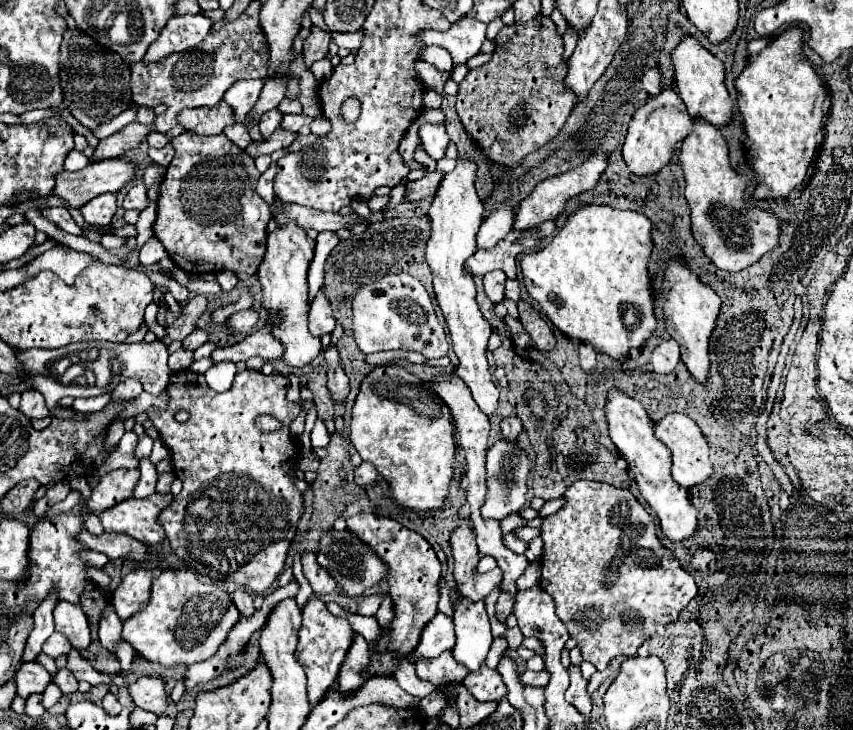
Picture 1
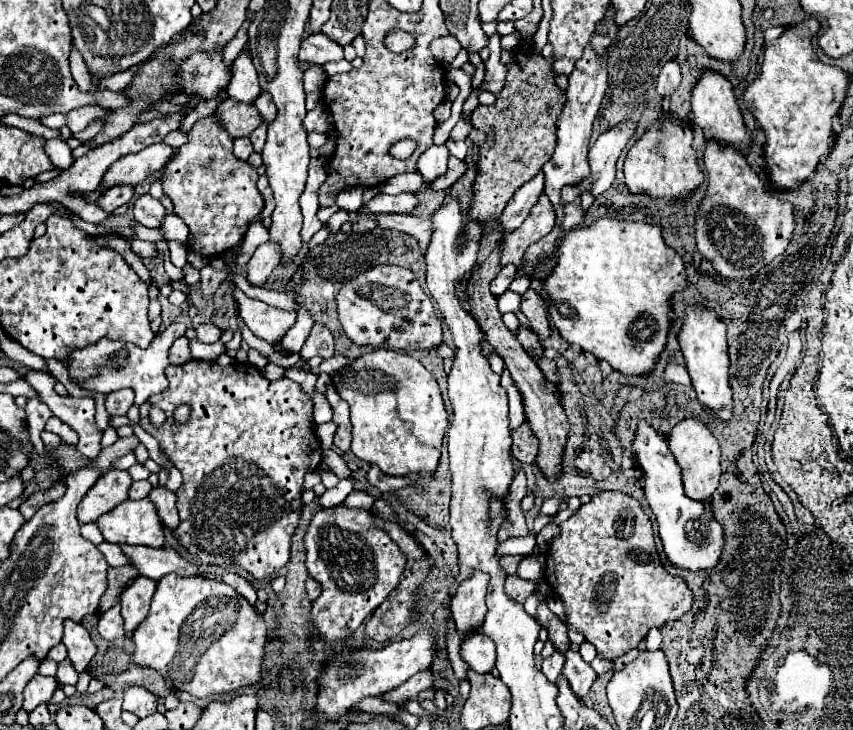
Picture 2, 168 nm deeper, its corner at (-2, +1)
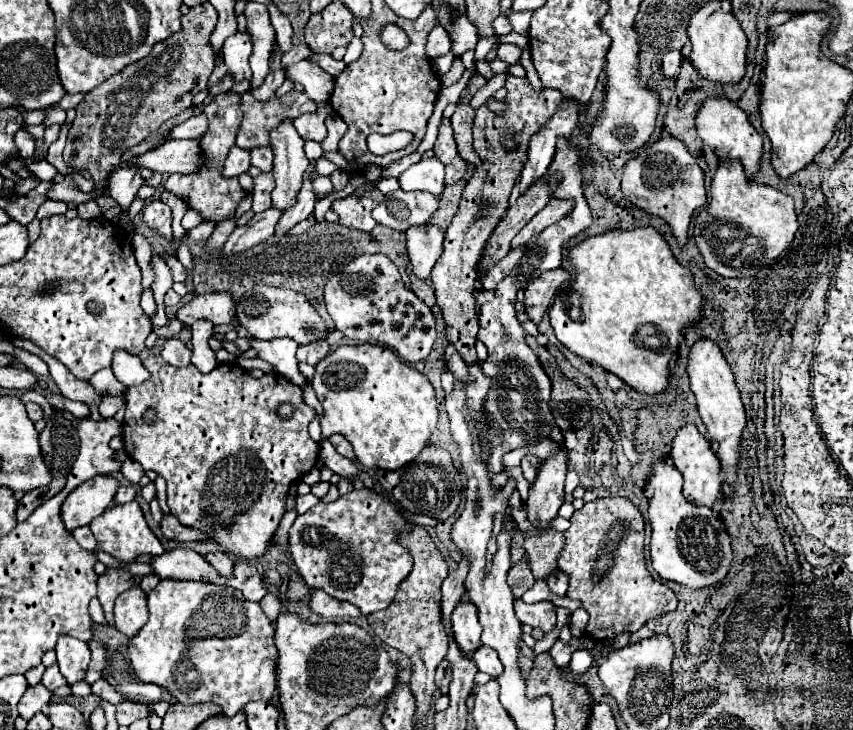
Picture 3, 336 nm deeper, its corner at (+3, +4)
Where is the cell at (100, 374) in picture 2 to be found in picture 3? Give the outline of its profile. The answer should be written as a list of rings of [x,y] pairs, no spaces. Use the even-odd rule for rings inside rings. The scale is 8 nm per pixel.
[[[116,350],[112,358],[112,372],[124,386],[140,386],[150,378],[150,372],[144,368],[140,356],[132,356],[126,350]]]

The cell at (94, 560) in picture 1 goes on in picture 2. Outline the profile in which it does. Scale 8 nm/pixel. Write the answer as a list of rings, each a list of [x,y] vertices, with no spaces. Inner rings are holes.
[[[103,541],[99,545],[99,551],[105,555],[105,559],[109,561],[109,565],[113,565],[113,567],[121,567],[121,565],[129,565],[131,563],[129,557],[121,551],[119,545],[109,545],[107,541]]]

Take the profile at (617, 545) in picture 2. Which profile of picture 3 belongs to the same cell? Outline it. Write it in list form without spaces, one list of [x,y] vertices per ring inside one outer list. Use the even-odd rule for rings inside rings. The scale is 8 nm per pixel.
[[[598,498],[586,502],[570,518],[572,526],[564,532],[564,550],[558,558],[558,570],[570,578],[568,598],[580,600],[590,614],[586,636],[594,642],[612,640],[624,632],[640,630],[648,620],[674,612],[676,594],[656,582],[644,558],[644,518],[628,498]]]

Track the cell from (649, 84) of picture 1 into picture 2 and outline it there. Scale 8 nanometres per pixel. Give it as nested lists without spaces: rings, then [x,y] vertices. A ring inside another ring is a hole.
[[[671,59],[659,73],[657,77],[657,93],[661,97],[669,97],[681,83],[681,69],[675,59]]]

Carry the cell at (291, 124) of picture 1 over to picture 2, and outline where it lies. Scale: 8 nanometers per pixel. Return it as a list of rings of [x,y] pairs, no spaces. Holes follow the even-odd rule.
[[[317,105],[313,111],[307,111],[307,117],[303,119],[303,127],[307,133],[317,131],[317,133],[327,133],[335,129],[333,115],[325,109],[325,105]]]

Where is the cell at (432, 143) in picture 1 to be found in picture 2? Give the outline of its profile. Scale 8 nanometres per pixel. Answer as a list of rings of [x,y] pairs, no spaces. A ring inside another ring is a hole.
[[[431,145],[425,155],[417,159],[417,171],[423,177],[423,185],[429,187],[437,177],[441,177],[447,171],[447,159],[449,151],[445,145]]]

